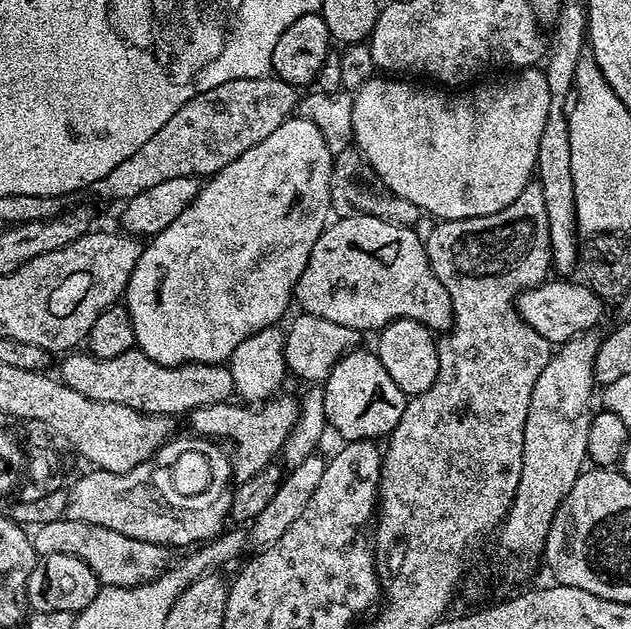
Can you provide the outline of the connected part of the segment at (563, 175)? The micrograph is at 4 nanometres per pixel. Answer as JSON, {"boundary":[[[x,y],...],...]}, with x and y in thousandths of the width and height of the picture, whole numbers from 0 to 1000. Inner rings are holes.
{"boundary":[[[873,184],[873,191],[864,188],[864,207],[857,207],[857,227],[851,231],[848,280],[853,281],[853,293],[861,297],[864,328],[870,340],[873,418],[881,434],[903,434],[899,431],[903,426],[910,428],[918,417],[921,370],[916,356],[911,355],[908,262],[902,251],[902,200],[899,199],[899,184]]]}

